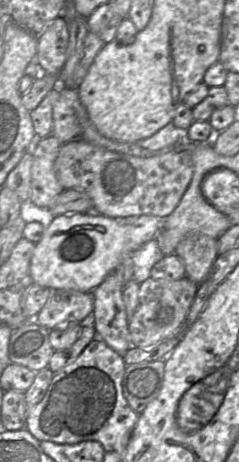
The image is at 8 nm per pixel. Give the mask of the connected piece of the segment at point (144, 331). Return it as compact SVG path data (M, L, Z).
M149 277L139 286L139 304L128 320L129 342L132 347L147 348L159 342L181 337L187 327L187 314L195 299L198 285L189 278L179 280Z

